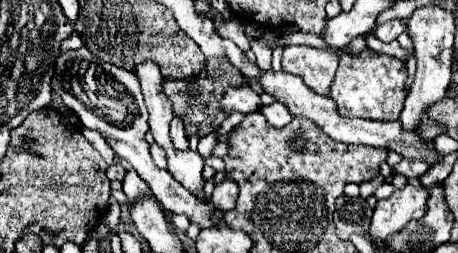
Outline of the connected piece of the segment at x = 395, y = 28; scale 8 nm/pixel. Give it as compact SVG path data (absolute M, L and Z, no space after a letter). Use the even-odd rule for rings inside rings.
M392 19L392 21L386 21L386 23L378 25L376 31L374 31L374 35L376 35L380 41L390 43L390 41L394 41L394 39L396 39L400 33L404 33L404 31L406 31L404 23L402 23L400 19Z

